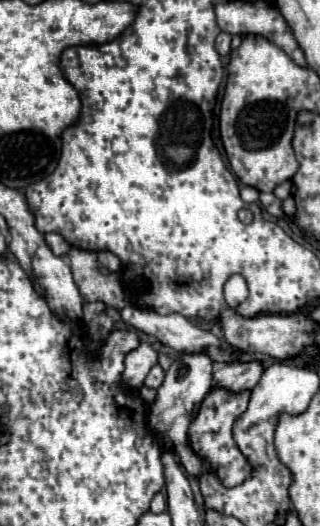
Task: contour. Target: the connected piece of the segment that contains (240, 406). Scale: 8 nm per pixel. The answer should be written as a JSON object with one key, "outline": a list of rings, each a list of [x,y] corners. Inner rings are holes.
{"outline":[[[212,387],[212,391],[204,397],[198,415],[192,419],[192,425],[188,427],[188,441],[190,441],[192,451],[210,465],[212,473],[228,489],[250,479],[254,473],[254,467],[250,465],[248,457],[238,449],[238,445],[234,441],[234,423],[246,411],[248,401],[250,401],[250,389],[232,393],[224,387]]]}

